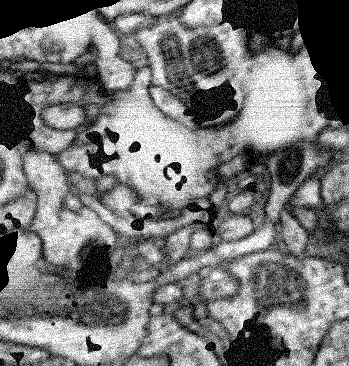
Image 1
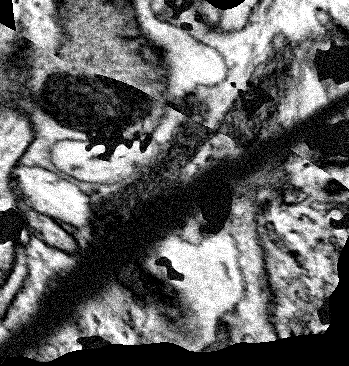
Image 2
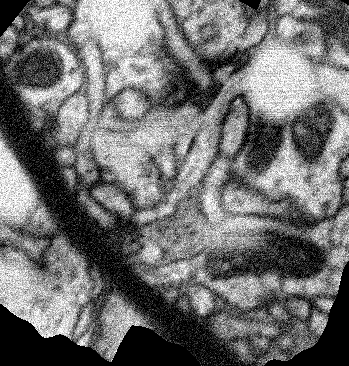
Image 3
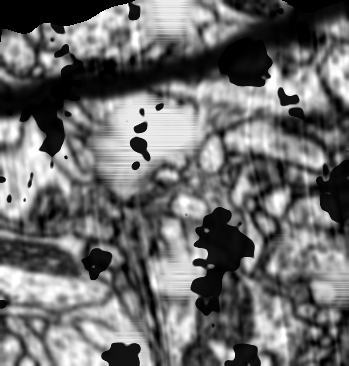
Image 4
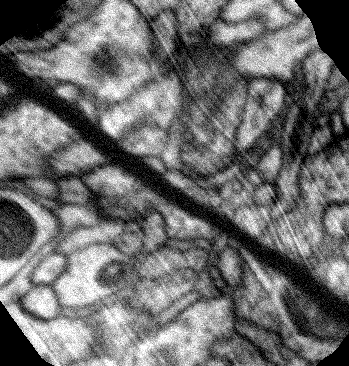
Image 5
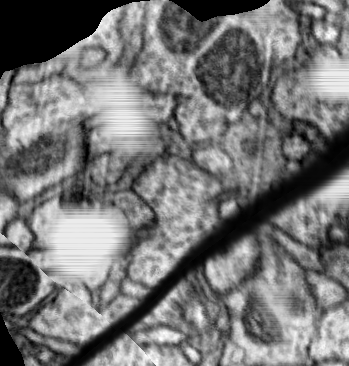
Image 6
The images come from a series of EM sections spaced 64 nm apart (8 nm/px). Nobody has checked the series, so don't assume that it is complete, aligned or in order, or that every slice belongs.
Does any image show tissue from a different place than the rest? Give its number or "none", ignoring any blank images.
2

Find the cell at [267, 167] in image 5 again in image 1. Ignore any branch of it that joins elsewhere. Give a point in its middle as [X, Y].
[310, 195]

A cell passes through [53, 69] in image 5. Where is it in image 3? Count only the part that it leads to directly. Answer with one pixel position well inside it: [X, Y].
[297, 145]

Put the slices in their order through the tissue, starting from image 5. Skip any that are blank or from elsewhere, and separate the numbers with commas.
5, 6, 4, 1, 3

